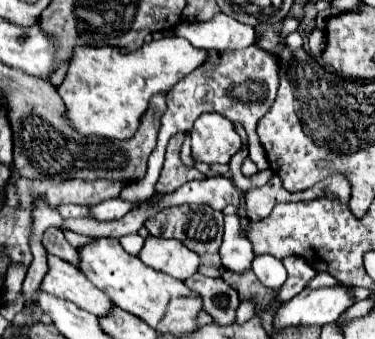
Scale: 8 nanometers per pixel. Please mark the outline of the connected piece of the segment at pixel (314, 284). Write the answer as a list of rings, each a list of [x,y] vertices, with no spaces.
[[[317,272],[317,276],[307,284],[307,288],[333,288],[333,284],[339,284],[339,282],[331,278],[327,272]]]

